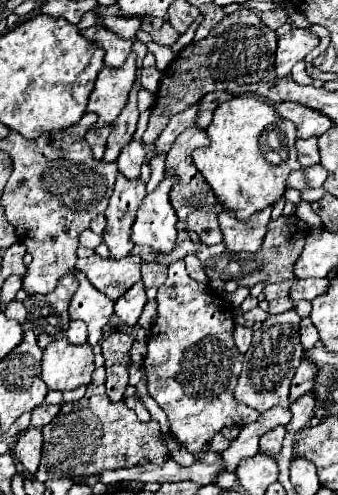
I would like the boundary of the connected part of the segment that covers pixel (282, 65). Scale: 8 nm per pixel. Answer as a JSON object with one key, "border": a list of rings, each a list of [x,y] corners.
{"border":[[[294,28],[288,34],[280,36],[278,50],[276,50],[276,74],[280,78],[288,76],[292,66],[304,60],[304,56],[310,50],[314,50],[318,44],[320,44],[320,38],[310,30],[302,30],[302,28]]]}

